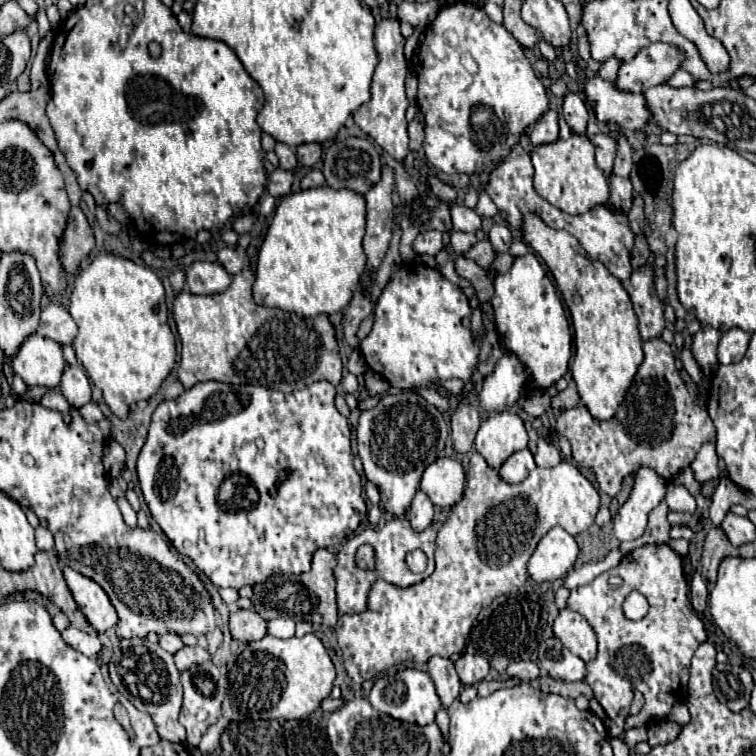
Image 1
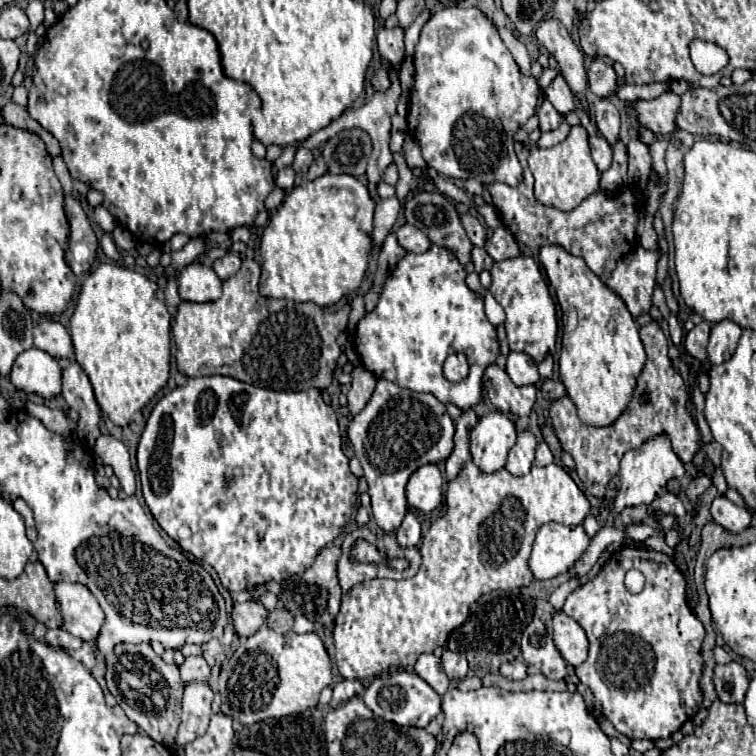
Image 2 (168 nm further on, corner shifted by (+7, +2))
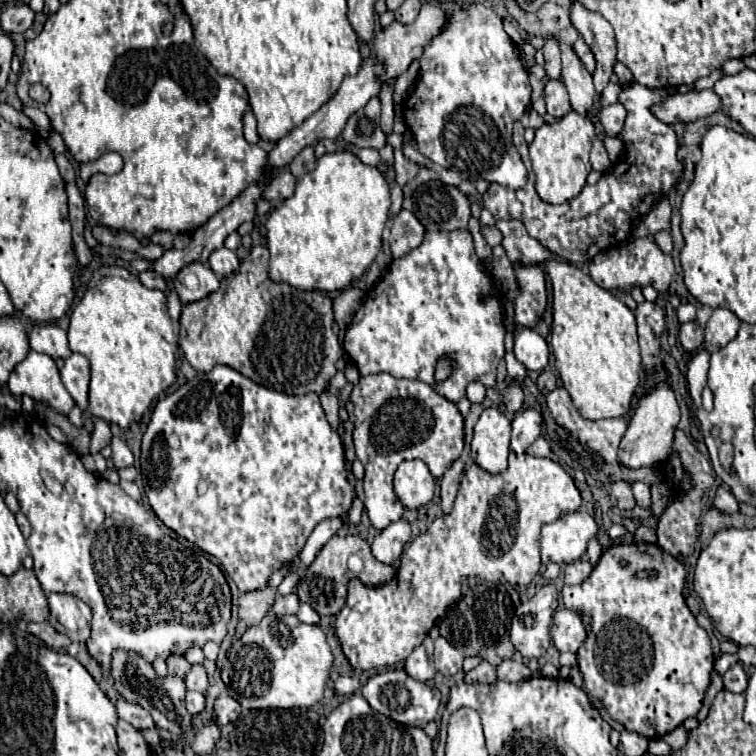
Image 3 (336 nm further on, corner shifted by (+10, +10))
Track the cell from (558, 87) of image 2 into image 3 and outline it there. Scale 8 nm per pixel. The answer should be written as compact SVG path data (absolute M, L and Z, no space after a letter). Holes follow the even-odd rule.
M555 37L545 39L543 45L543 55L545 55L545 71L551 79L559 79L561 77L561 49L557 45Z

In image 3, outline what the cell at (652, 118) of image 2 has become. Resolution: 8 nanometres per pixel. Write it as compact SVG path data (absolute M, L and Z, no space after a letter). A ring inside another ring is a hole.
M705 89L701 93L673 93L659 107L653 107L657 119L675 125L675 123L691 123L695 119L707 117L721 109L721 99L713 89Z

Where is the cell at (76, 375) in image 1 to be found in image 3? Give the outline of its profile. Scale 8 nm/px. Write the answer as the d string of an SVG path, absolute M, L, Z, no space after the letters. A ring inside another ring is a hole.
M71 353L61 367L61 381L81 409L87 409L89 397L89 361L81 353Z

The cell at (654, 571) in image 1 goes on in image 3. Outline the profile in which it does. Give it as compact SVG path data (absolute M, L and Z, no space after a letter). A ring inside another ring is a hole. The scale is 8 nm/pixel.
M631 543L609 547L597 567L581 585L565 585L561 595L565 607L571 611L583 611L591 615L593 635L577 651L579 669L583 673L585 689L591 697L599 699L607 713L619 721L627 731L633 731L647 739L661 739L685 719L695 717L703 705L705 691L711 683L713 651L705 629L701 629L685 605L683 583L685 567L673 555L665 553L653 543ZM627 561L627 567L619 563ZM643 569L655 569L655 579L637 579L635 573Z

